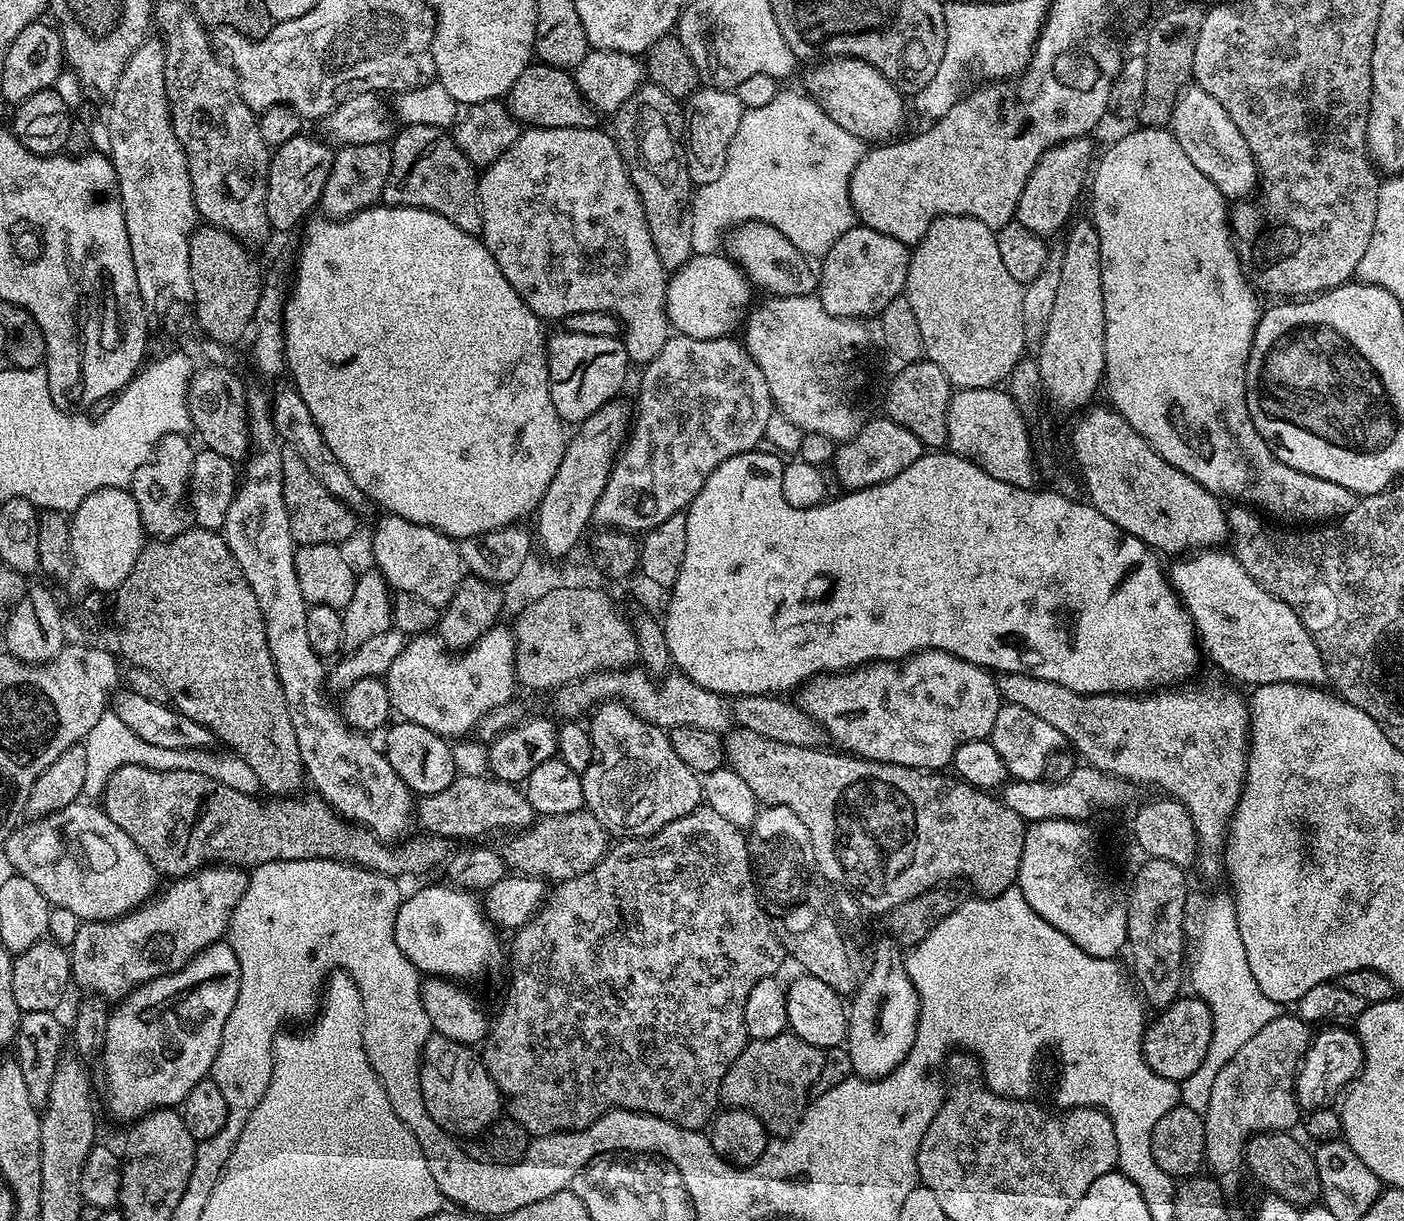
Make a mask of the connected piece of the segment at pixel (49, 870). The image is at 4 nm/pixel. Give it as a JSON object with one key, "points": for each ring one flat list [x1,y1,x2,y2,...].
{"points":[[77,802,52,812,49,816,29,819,29,824,21,823,8,835,2,848,12,867,11,871,22,878,30,878,30,882,34,882,34,886,42,890,52,908,70,910,80,922,117,920,140,907,157,891,158,873,146,854,136,845,134,838,130,838,130,834,126,834,122,826,114,826,103,807,96,805,95,808,92,804,95,803]]}

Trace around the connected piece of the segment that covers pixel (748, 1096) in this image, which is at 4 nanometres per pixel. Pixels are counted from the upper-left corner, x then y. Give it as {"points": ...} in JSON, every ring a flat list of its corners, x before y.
{"points":[[791,1030,765,1040,749,1039,722,1078,721,1101,727,1107,753,1112,769,1134,783,1138,795,1128,810,1103,814,1082,822,1074,824,1053,825,1049,804,1042]]}

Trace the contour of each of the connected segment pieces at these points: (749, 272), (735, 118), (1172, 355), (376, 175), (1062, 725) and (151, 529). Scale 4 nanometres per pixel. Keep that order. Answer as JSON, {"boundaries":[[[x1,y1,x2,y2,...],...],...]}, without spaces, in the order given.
{"boundaries":[[[745,220,737,223,736,228,728,236,728,249,726,255,748,277,748,283,768,292,769,297,774,296,810,296,817,291,818,276,808,265,803,251,782,234,773,224,761,220]],[[701,86,688,97,686,101,686,148,690,153,687,157,688,173,693,185,709,184,722,178,722,170,726,170,728,161,728,147,730,142,734,142,734,134,738,134,738,122,742,122,742,114,745,110,744,105,739,101,738,94,726,88]],[[1136,126,1133,132,1128,132,1125,136,1120,136,1104,153,1099,153,1098,159,1094,164,1094,171,1090,176,1090,192,1092,188,1092,213,1090,219,1092,225,1098,230,1098,246,1100,247,1100,265,1102,266,1102,298,1104,299,1104,313,1106,314,1106,342,1104,343,1104,378,1103,383,1108,388,1108,396,1111,407,1122,414,1122,418,1126,418,1126,422,1130,422,1130,426,1134,426,1134,430,1138,430,1138,434,1142,434,1142,438,1146,438,1146,442,1153,450,1162,457,1166,462,1170,462,1170,466,1174,466,1178,470,1182,470,1182,474,1186,474,1190,478,1194,478,1194,482,1198,482,1206,490,1210,490,1216,496,1223,498,1228,502,1239,502,1244,506,1251,506,1253,509,1259,510,1261,513,1267,514,1273,521,1287,522,1292,526,1323,526,1329,522,1335,522,1342,519,1346,514,1350,514,1350,510,1354,510,1357,502,1355,492,1346,490,1346,486,1339,479,1327,480,1319,474,1302,474,1302,470,1294,470,1294,466,1286,466,1286,462,1278,462,1278,458,1270,450,1270,446,1262,438,1262,434,1258,434,1258,430,1254,426,1254,422,1248,413,1246,406,1246,366,1250,358,1250,346,1254,342,1254,334,1256,327,1260,321,1260,313,1262,311,1261,297,1258,295,1255,288,1252,287,1241,263,1240,254,1236,251,1236,245,1232,239,1232,230,1230,227,1230,204,1229,201,1220,193,1218,186,1214,186,1214,182,1210,182,1210,178,1206,178,1206,174,1202,174,1202,170,1198,170,1198,166,1194,166,1194,162,1190,162,1190,158,1186,158,1186,150,1182,150,1182,146,1178,146,1178,142,1174,138,1174,134,1167,127,1163,128,1145,128]],[[387,143,383,144,345,144,335,149,336,157,330,166,330,178,326,178,326,186,320,195,319,211,330,220,346,220,349,216,362,210,379,205,384,195,386,178,390,174,392,150]],[[1025,672,1001,675,996,685,1007,703,1022,706,1022,710,1030,710,1030,714,1038,714,1042,722,1062,733,1085,765,1119,780,1127,780,1133,786,1153,784,1164,791,1161,793,1186,806,1196,831,1198,868,1208,876,1221,875,1224,842,1248,769,1250,704,1245,697,1243,700,1234,689,1224,684,1200,684,1197,688,1180,686,1175,690,1153,690,1147,694,1107,692,1083,696,1081,692,1066,690,1066,686,1058,686,1058,682,1046,682,1046,678,1034,678]],[[184,434,162,437,152,453,152,459,142,462,142,466,134,470,130,491,138,504,141,524,149,537,169,540,182,534,193,523,186,497,197,449,188,445,188,438]]]}

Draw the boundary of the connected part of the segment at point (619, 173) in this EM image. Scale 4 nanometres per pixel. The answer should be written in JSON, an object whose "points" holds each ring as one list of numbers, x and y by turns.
{"points":[[603,127,595,128,533,128,521,131,519,138,506,150,494,163,483,169,478,176,478,187,480,189,480,213,482,214,482,226,484,231,482,239,484,245,490,250,494,262,506,274,506,282,514,286,514,290,524,299,526,306,532,308,535,316,543,318,545,321,564,319,564,304,568,308,591,308,596,311,596,272,652,272,652,276,640,276,640,284,624,284,612,300,604,300,608,304,608,313,613,314,619,319,622,325,622,339,626,350,628,351,629,361,633,365,643,366,649,364,662,351,662,346,666,346,670,335,670,323,665,308,665,299,667,296,667,284,660,288,660,280,656,280,656,272,663,272,662,262,656,264,658,250,654,250,654,238,650,238,650,230,646,226,646,214,642,210,642,198,634,186,634,182,628,173,628,166,624,163,622,154,616,145,616,137,603,132]]}

